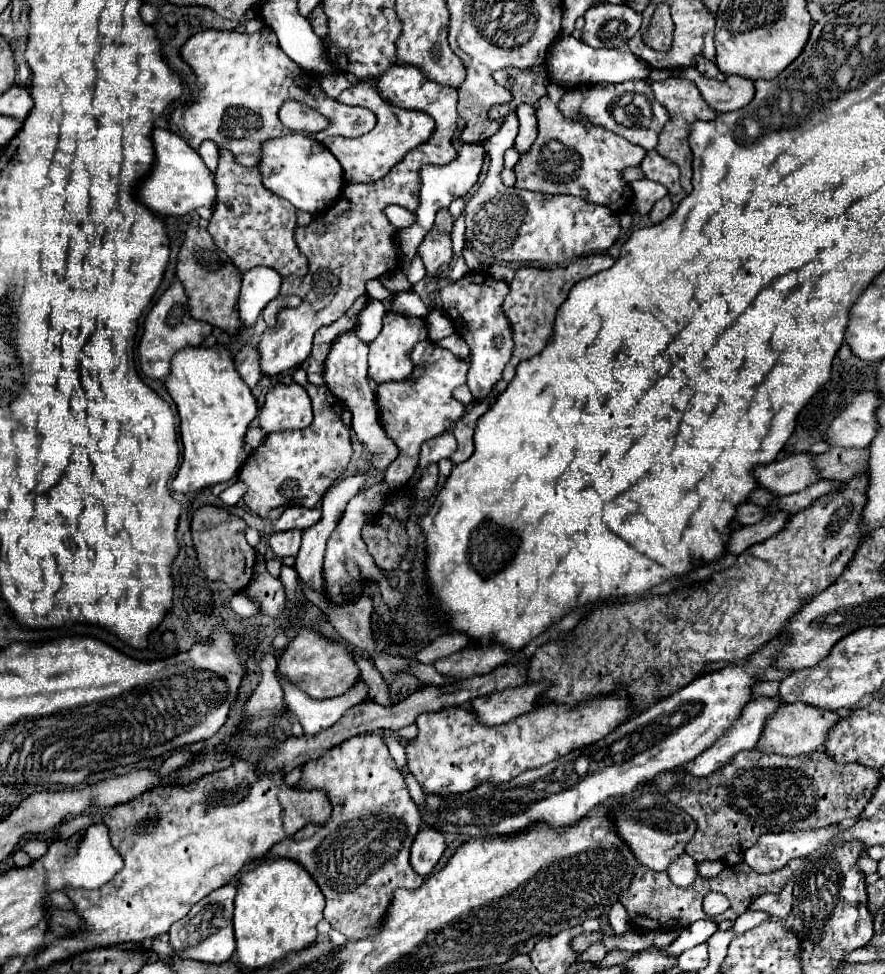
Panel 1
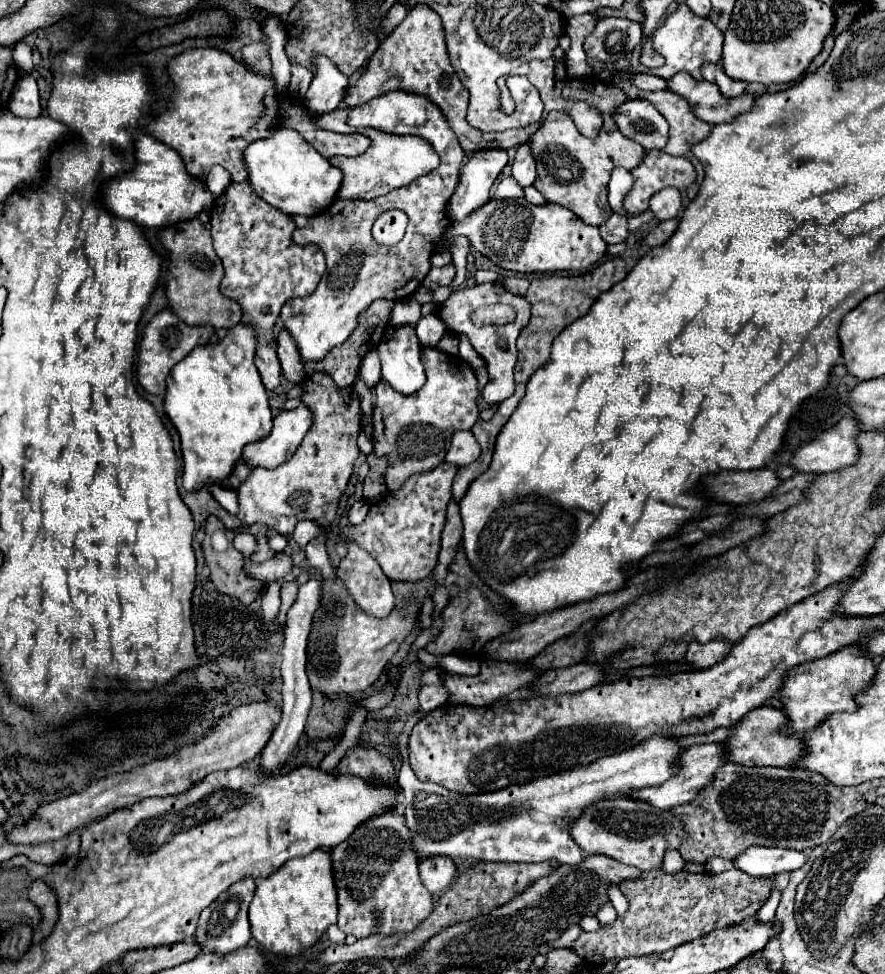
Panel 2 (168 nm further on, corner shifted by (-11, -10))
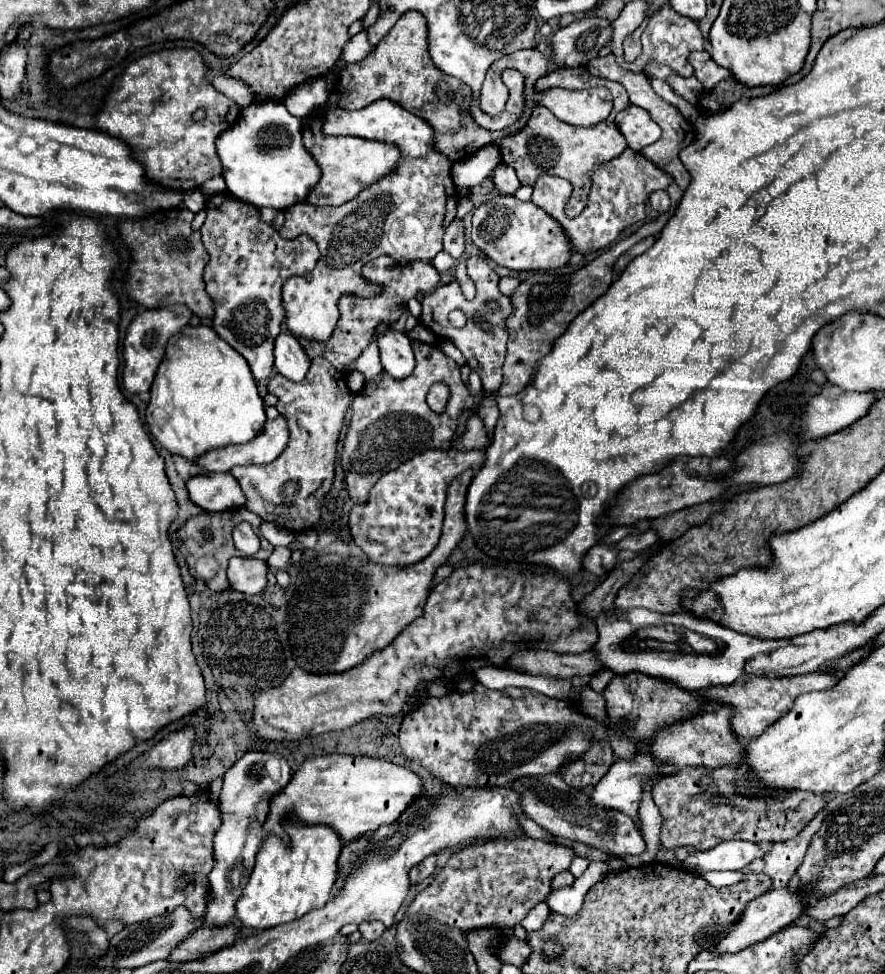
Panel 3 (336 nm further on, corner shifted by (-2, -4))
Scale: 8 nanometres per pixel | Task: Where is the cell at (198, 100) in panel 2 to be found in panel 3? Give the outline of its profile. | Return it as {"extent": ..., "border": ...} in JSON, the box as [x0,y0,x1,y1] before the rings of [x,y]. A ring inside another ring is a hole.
{"extent":[97,48,241,192],"border":[[[189,48],[163,50],[131,62],[115,80],[115,88],[97,116],[97,128],[133,146],[135,158],[143,162],[149,174],[147,178],[179,192],[199,188],[209,178],[223,174],[215,140],[241,114],[231,98],[213,88],[207,72],[203,56]],[[197,108],[207,110],[205,120],[193,120]]]}

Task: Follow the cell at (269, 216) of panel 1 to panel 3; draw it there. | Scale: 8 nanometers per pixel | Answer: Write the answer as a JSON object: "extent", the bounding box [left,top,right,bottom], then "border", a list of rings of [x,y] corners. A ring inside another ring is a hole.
{"extent":[201,194,319,380],"border":[[[213,194],[207,200],[205,210],[207,210],[207,218],[205,218],[205,224],[201,226],[201,240],[211,260],[205,268],[203,278],[207,284],[207,294],[215,302],[213,328],[229,346],[233,346],[249,362],[255,380],[267,380],[273,372],[273,342],[281,332],[281,320],[285,316],[281,306],[281,288],[289,278],[303,276],[315,268],[319,260],[319,248],[315,240],[309,238],[307,234],[301,234],[293,240],[281,238],[271,224],[261,222],[259,208],[247,202],[241,202],[231,194]]]}

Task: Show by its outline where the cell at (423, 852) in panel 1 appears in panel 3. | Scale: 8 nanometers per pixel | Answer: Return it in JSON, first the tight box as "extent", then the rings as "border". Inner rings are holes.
{"extent":[409,856,437,886],"border":[[[431,856],[431,858],[425,858],[423,862],[419,862],[419,866],[413,866],[413,868],[409,870],[411,884],[417,886],[419,882],[431,878],[433,872],[435,872],[435,864],[437,864],[437,856]]]}

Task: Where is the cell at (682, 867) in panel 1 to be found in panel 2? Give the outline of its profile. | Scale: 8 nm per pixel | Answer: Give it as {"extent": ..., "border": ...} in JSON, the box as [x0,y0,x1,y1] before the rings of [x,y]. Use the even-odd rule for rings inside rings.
{"extent":[662,850,684,874],"border":[[[668,850],[666,854],[664,854],[664,864],[662,864],[662,870],[664,872],[670,872],[670,874],[674,874],[674,872],[680,872],[680,870],[684,870],[684,860],[682,860],[682,856],[680,856],[680,852],[678,850]]]}

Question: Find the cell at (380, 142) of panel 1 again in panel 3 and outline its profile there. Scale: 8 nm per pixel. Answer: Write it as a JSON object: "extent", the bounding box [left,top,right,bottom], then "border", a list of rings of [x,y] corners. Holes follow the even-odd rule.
{"extent":[303,112,401,206],"border":[[[315,112],[307,118],[305,128],[303,128],[303,144],[315,158],[315,162],[321,168],[321,182],[313,188],[313,192],[307,196],[309,204],[317,206],[341,206],[355,196],[359,196],[361,190],[367,186],[379,182],[387,174],[391,174],[399,162],[401,162],[401,152],[397,146],[379,142],[379,140],[367,140],[359,136],[327,136],[319,128],[321,116]]]}

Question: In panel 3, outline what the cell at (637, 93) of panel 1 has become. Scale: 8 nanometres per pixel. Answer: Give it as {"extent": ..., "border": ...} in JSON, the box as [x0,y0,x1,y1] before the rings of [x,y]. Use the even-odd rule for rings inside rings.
{"extent":[615,104,661,150],"border":[[[629,104],[625,110],[621,110],[615,118],[621,134],[625,136],[629,148],[643,150],[645,146],[653,144],[661,136],[661,128],[653,122],[647,110]]]}

